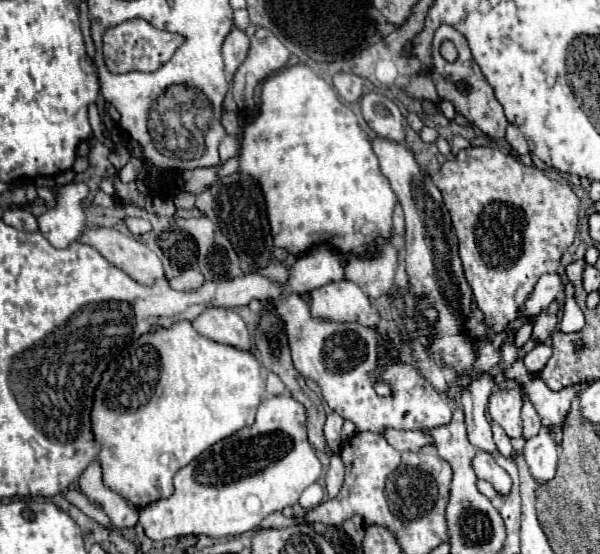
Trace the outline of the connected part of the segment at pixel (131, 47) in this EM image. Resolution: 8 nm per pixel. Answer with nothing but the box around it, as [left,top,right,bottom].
[104,20,184,74]

